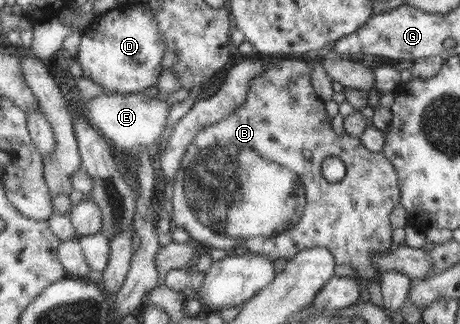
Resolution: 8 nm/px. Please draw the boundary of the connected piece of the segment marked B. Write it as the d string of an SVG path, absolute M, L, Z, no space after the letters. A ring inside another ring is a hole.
M282 59L266 63L264 70L250 80L246 100L238 110L230 113L226 118L208 125L193 138L190 146L186 148L185 155L180 160L181 166L177 169L173 177L172 193L170 200L172 203L172 223L175 227L181 227L188 232L192 241L198 243L204 250L223 249L238 245L247 249L248 252L267 255L270 259L286 259L287 261L296 255L296 252L313 247L325 247L333 255L336 265L349 265L355 271L355 275L362 279L372 280L376 273L371 255L373 253L383 253L388 251L392 243L392 227L388 221L390 212L400 201L400 188L398 187L396 172L392 164L383 156L383 152L366 150L360 143L360 139L343 133L338 137L332 130L332 119L326 114L325 105L314 93L310 84L310 64L305 61L295 61L292 59ZM326 157L337 157L345 165L345 174L339 182L328 182L320 174L320 163Z

